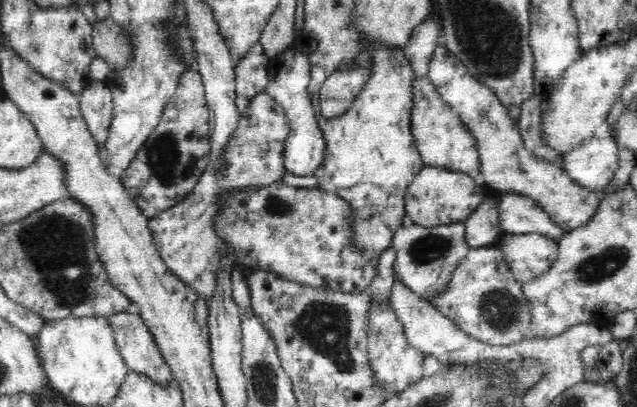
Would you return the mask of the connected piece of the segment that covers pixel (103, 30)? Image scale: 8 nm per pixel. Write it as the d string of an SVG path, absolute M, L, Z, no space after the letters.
M112 19L99 21L92 27L92 47L98 58L106 60L111 69L122 69L132 60L132 44L124 36L122 26Z

